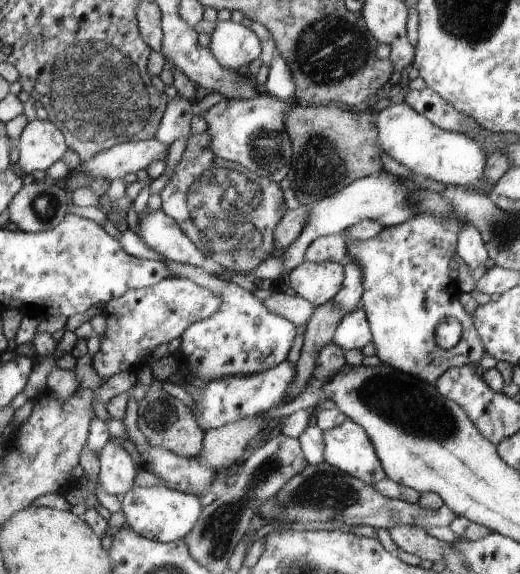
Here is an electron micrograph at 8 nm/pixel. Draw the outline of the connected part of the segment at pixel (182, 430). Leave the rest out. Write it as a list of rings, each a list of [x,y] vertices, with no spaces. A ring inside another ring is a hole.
[[[155,376],[147,394],[138,402],[138,425],[150,445],[164,448],[176,455],[191,458],[201,455],[204,450],[205,430],[196,416],[182,401],[167,394]]]

